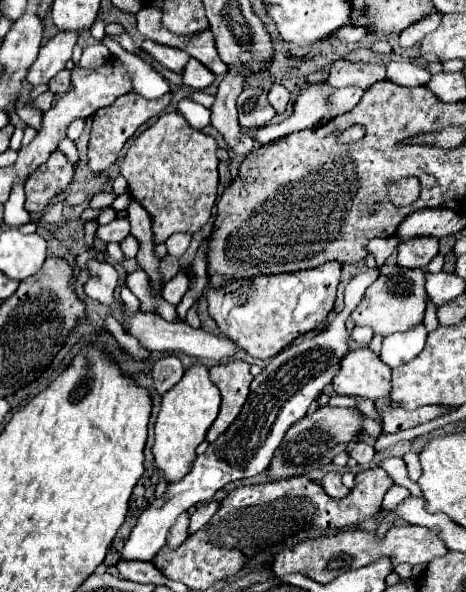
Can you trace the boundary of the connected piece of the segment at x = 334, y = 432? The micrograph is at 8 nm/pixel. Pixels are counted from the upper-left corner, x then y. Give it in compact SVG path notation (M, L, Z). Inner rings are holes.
M319 407L317 411L305 415L287 431L283 445L275 451L275 457L269 465L269 479L279 481L297 475L307 475L307 471L311 469L329 465L333 457L345 451L345 447L353 441L353 437L363 431L363 417L365 417L363 413L357 413L347 407L345 409Z

